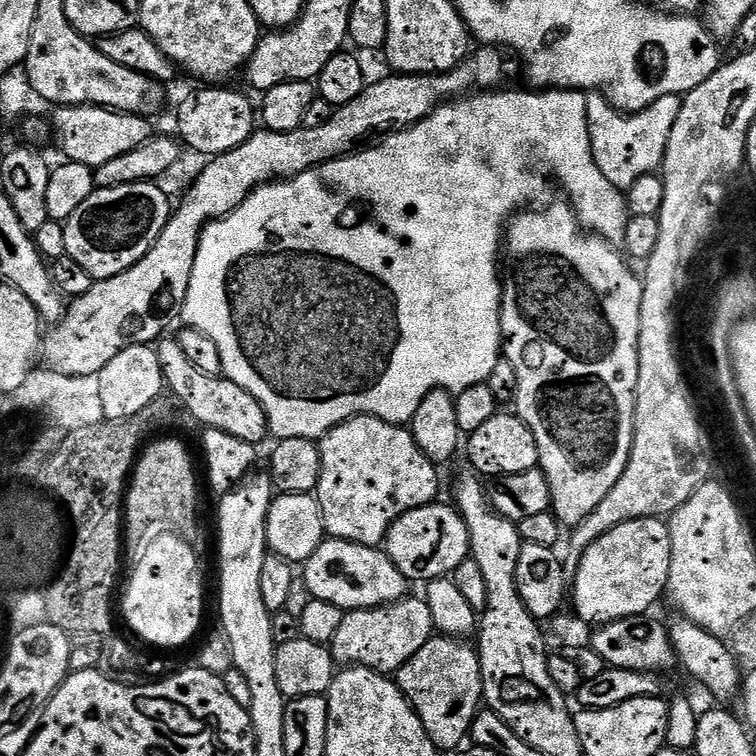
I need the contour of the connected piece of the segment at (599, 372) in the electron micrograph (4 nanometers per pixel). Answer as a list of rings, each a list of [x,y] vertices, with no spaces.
[[[564,202],[564,204],[552,204],[549,208],[544,208],[541,212],[528,212],[529,210],[524,210],[519,213],[507,225],[506,235],[502,241],[502,291],[500,293],[500,331],[499,335],[502,337],[502,356],[503,359],[510,361],[513,364],[515,374],[518,377],[518,390],[516,391],[516,396],[513,400],[515,415],[519,417],[520,420],[526,422],[526,426],[530,426],[530,430],[534,434],[534,438],[538,442],[538,452],[540,454],[539,469],[543,472],[544,477],[548,480],[548,485],[550,486],[550,494],[552,495],[552,507],[551,511],[556,512],[556,516],[564,524],[569,524],[569,526],[575,526],[581,524],[587,516],[602,501],[606,498],[606,494],[610,494],[610,490],[614,490],[614,486],[622,478],[622,474],[626,470],[628,465],[628,459],[632,453],[633,438],[636,433],[636,392],[638,384],[638,322],[640,321],[640,307],[642,306],[642,290],[644,289],[641,277],[636,276],[631,272],[628,267],[630,267],[629,261],[625,259],[619,251],[615,252],[613,245],[607,240],[601,240],[595,235],[589,234],[587,231],[582,230],[582,225],[580,222],[580,217],[576,215],[576,209],[572,207],[571,203]]]

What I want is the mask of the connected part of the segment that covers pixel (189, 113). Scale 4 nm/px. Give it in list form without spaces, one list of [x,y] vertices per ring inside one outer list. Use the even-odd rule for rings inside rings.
[[[204,86],[201,92],[192,92],[180,104],[180,109],[176,112],[176,128],[179,139],[185,145],[188,144],[196,152],[201,152],[204,158],[221,156],[238,146],[247,142],[253,134],[258,124],[258,112],[252,109],[252,104],[240,92],[231,92],[228,86]]]

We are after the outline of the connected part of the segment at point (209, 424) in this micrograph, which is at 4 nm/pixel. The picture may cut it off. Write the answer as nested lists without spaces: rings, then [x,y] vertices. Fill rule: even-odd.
[[[161,339],[155,345],[158,362],[162,362],[162,374],[167,391],[172,391],[177,396],[175,399],[187,415],[189,412],[198,423],[204,424],[205,429],[222,430],[234,438],[242,438],[242,442],[253,446],[260,446],[264,439],[269,439],[266,410],[258,402],[258,398],[254,398],[254,394],[242,390],[242,386],[223,375],[202,374],[202,370],[198,370],[198,366],[194,366],[194,362],[190,362],[190,358],[182,354],[179,339],[168,339]]]

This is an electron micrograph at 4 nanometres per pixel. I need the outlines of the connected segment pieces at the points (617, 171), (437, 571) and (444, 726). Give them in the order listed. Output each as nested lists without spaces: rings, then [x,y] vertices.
[[[599,92],[587,95],[587,129],[590,130],[591,152],[598,168],[614,186],[629,191],[638,179],[653,175],[664,163],[666,142],[677,121],[682,98],[667,96],[651,104],[646,110],[633,114],[613,107]]]
[[[433,502],[402,514],[392,523],[383,551],[410,582],[448,578],[464,560],[469,559],[468,526],[455,507]]]
[[[443,634],[433,635],[431,640],[394,673],[397,686],[418,714],[430,742],[441,753],[448,754],[469,739],[477,712],[482,708],[484,683],[480,669],[480,653],[468,642],[449,638]]]

